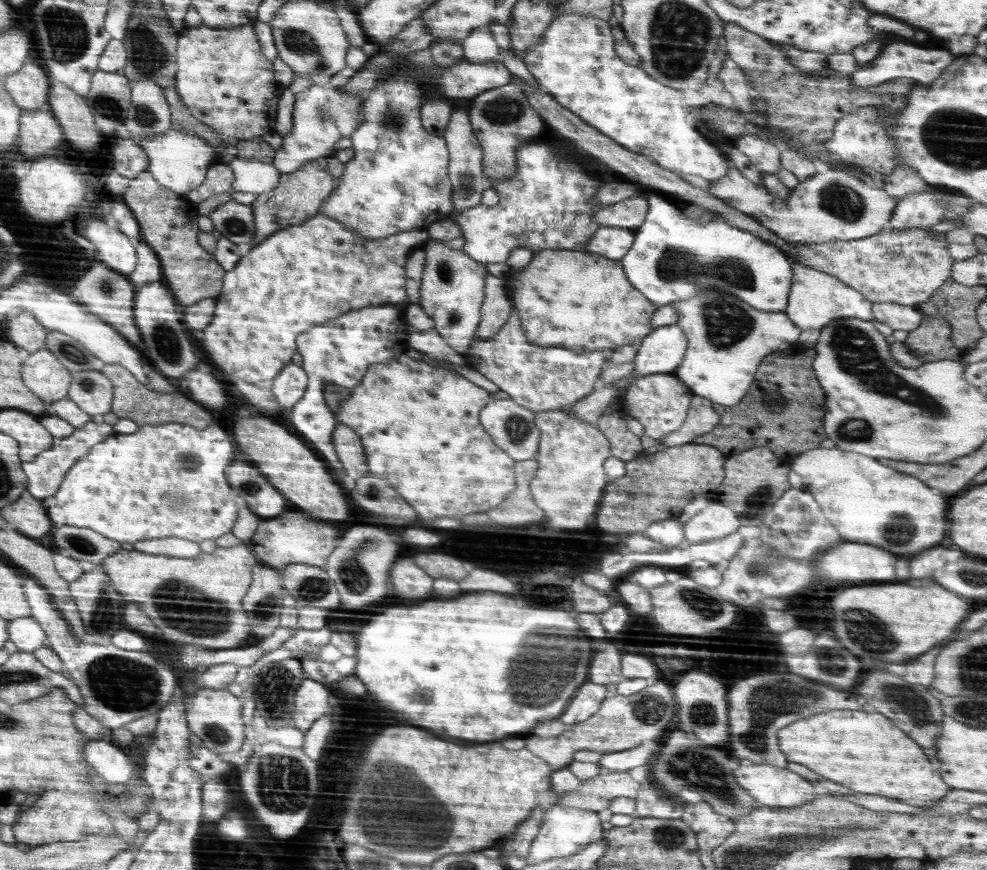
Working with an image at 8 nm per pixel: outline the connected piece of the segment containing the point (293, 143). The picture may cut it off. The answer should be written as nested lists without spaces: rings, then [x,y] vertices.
[[[311,85],[305,91],[295,94],[293,106],[292,132],[283,137],[282,145],[274,155],[272,164],[281,173],[294,173],[306,162],[332,155],[334,145],[341,138],[348,138],[362,123],[361,106],[369,91],[351,95],[338,87]]]

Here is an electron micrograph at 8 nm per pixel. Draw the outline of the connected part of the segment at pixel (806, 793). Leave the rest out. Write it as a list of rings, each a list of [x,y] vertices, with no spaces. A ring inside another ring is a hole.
[[[744,764],[746,766],[737,768],[740,770],[738,784],[756,800],[758,806],[794,808],[816,798],[814,785],[798,778],[798,774],[792,774],[787,768]]]

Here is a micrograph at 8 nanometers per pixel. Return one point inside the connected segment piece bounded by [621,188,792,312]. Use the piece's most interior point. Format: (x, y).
(672, 257)

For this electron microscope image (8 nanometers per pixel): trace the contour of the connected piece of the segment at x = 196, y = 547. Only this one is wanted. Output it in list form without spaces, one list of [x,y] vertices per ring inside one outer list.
[[[167,537],[132,543],[134,550],[174,558],[194,558],[201,553],[200,545],[185,539]]]

